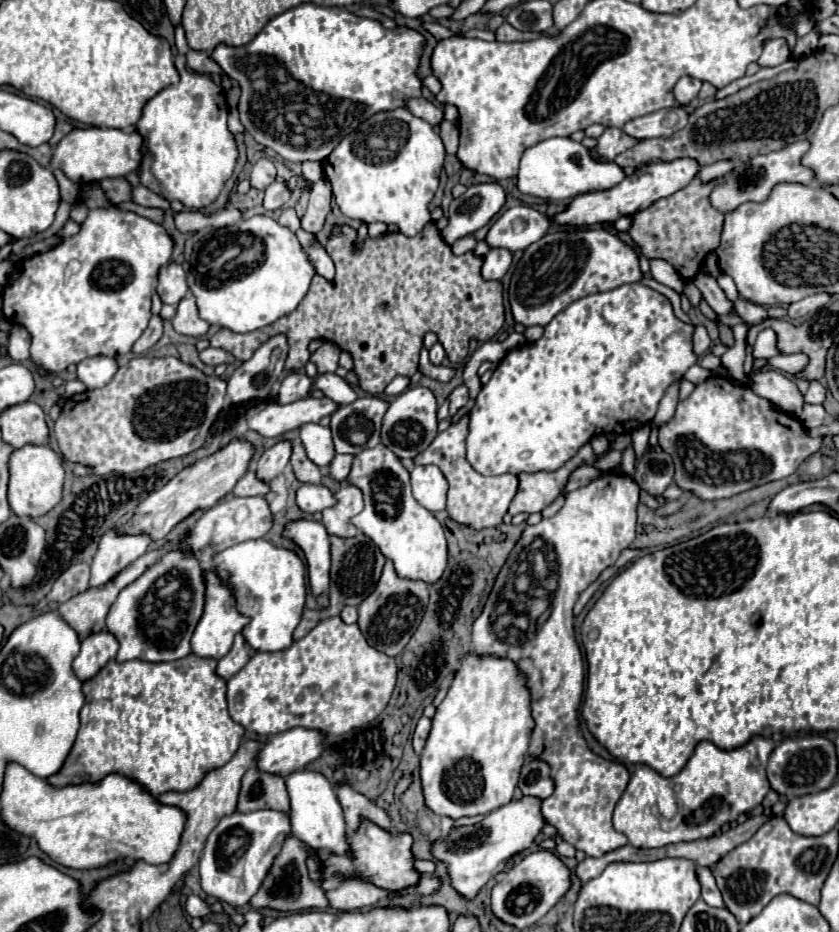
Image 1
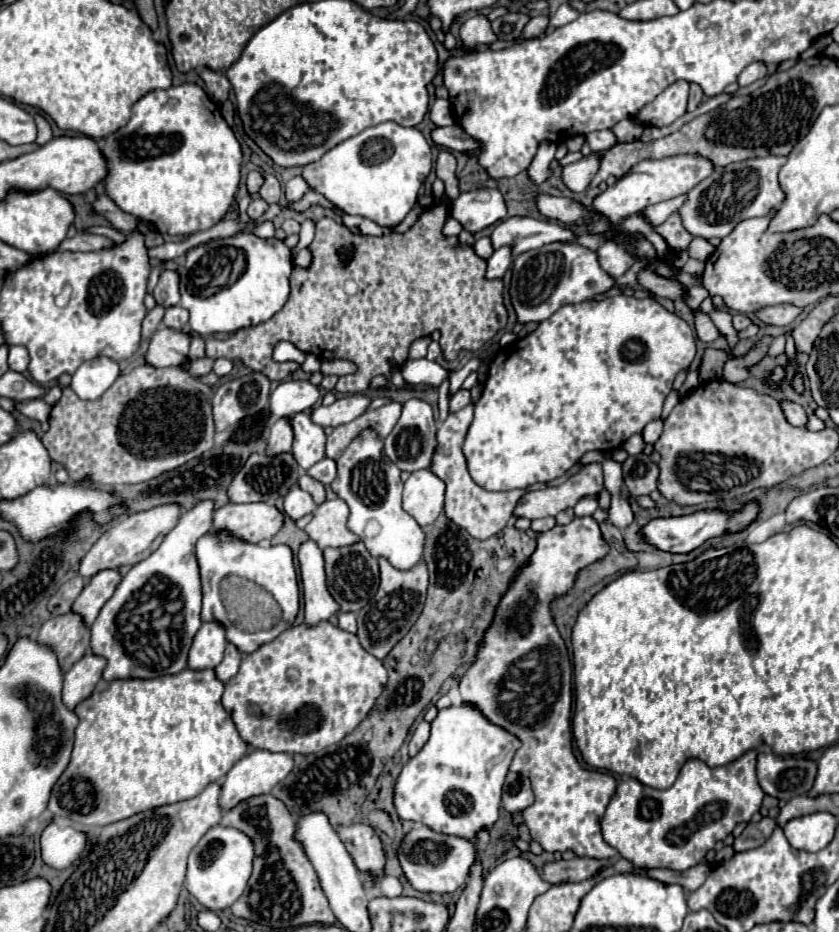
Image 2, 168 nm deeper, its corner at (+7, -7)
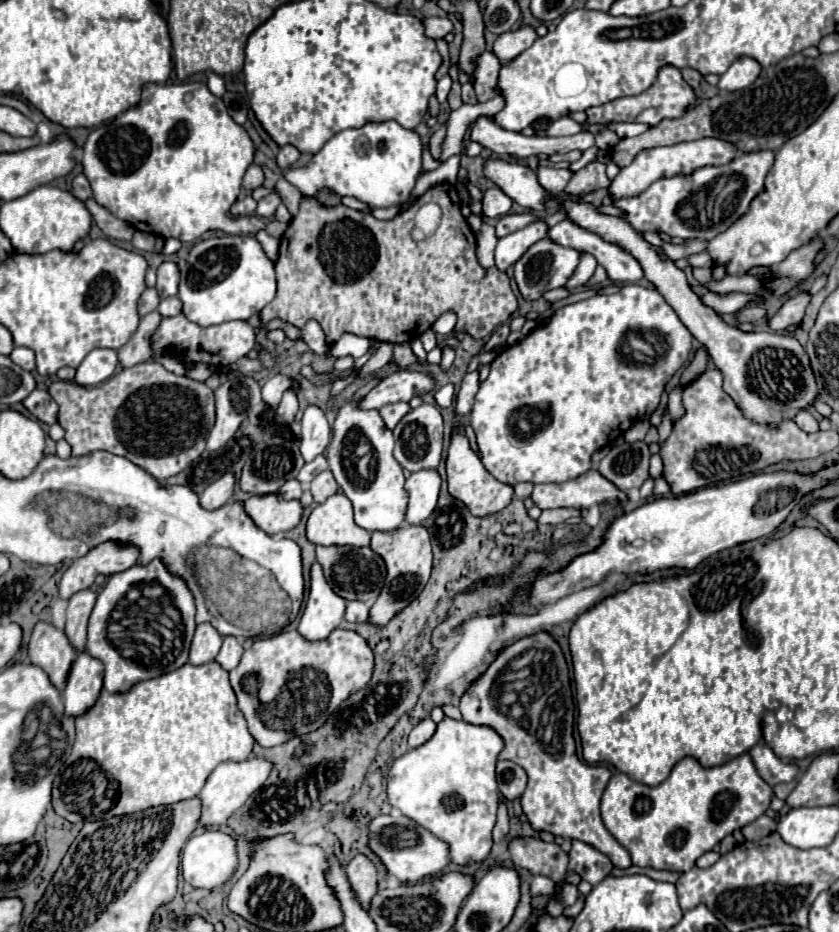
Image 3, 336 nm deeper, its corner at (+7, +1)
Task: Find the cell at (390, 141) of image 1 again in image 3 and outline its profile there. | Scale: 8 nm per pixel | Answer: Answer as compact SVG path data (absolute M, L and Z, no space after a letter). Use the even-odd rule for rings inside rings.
M386 120L342 130L330 138L306 166L290 168L284 178L304 196L314 196L318 190L330 188L340 196L354 196L356 200L374 208L392 208L408 200L420 174L422 140L418 132L404 128L394 120ZM358 140L364 140L364 146L358 146Z

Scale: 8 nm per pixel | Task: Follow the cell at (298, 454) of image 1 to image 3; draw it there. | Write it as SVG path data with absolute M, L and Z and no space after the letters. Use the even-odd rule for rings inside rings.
M320 472L312 482L310 482L310 492L314 496L314 502L324 502L326 498L330 498L332 494L338 492L338 484L332 478L332 472Z

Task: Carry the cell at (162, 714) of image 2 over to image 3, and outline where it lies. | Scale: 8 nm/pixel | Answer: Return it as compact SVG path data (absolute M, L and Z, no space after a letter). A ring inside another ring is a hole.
M208 662L202 666L192 666L192 664L184 664L182 668L162 674L158 678L150 678L150 680L142 680L138 684L134 684L128 692L108 692L106 688L102 688L96 704L92 708L88 708L82 716L76 718L76 742L72 748L72 754L66 758L62 772L56 776L54 786L52 786L52 806L56 810L56 814L60 814L62 818L66 818L68 822L88 822L88 820L100 820L100 818L110 818L110 816L124 816L124 814L132 814L132 812L140 812L144 808L150 806L168 806L186 798L194 798L200 794L200 790L204 788L204 782L208 780L208 776L212 774L212 770L226 760L234 760L240 762L244 758L248 758L252 754L252 746L254 746L254 738L248 732L246 720L240 714L238 706L236 706L236 696L234 690L230 686L228 680L228 672L218 664L218 662Z

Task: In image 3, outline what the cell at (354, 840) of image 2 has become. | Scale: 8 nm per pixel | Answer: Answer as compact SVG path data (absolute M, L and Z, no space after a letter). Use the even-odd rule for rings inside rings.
M356 854L354 860L346 866L346 874L348 874L348 880L352 882L352 888L356 890L362 906L368 908L372 896L376 894L376 886L378 886L376 864L366 854Z

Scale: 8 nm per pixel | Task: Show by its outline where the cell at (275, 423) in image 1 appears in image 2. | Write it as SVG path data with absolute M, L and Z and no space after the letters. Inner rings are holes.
M356 394L356 396L348 396L348 398L340 398L336 400L332 406L320 406L314 408L310 412L312 420L320 426L340 426L346 422L356 420L360 414L364 414L370 406L372 398L364 396L364 394Z

